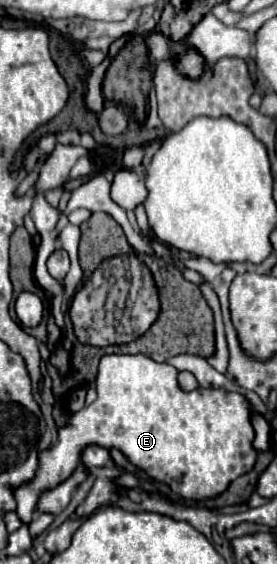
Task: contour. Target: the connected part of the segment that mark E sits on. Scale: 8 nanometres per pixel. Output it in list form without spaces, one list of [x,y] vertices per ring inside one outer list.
[[[105,355],[99,363],[99,373],[95,377],[95,387],[97,387],[97,399],[91,405],[85,405],[79,413],[73,413],[59,429],[59,443],[53,449],[41,451],[39,455],[39,473],[29,485],[23,485],[17,489],[17,515],[19,519],[29,525],[31,523],[31,513],[37,505],[39,493],[55,487],[63,479],[67,479],[77,463],[81,449],[85,445],[101,445],[101,447],[115,447],[119,449],[133,465],[143,469],[151,479],[159,483],[167,483],[177,495],[185,499],[207,499],[223,493],[227,485],[237,479],[239,475],[245,475],[253,469],[257,453],[253,449],[253,425],[251,425],[251,413],[253,405],[249,399],[241,393],[231,393],[225,389],[195,389],[191,393],[183,393],[177,387],[177,369],[169,363],[157,363],[151,361],[153,367],[149,369],[149,361],[135,363],[133,355]]]

